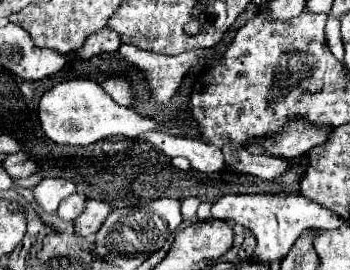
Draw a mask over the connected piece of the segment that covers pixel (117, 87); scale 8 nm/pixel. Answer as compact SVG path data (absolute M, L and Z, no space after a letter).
M106 78L104 82L102 82L102 88L106 90L106 92L110 92L110 96L118 102L118 104L124 104L124 106L130 106L130 102L132 102L132 88L130 88L130 84L128 84L128 80L124 80L124 78Z

